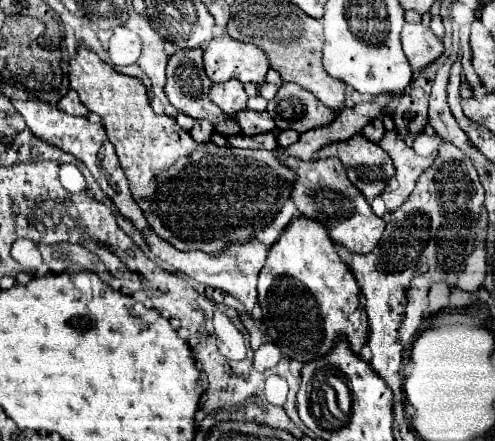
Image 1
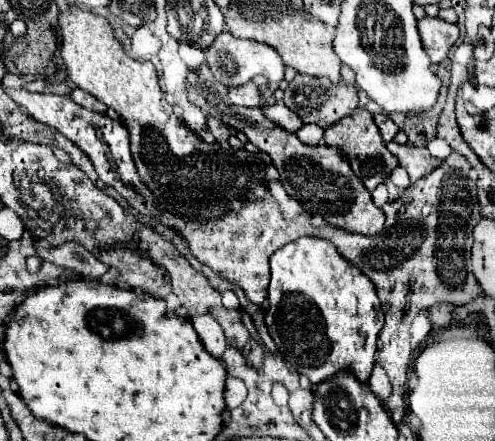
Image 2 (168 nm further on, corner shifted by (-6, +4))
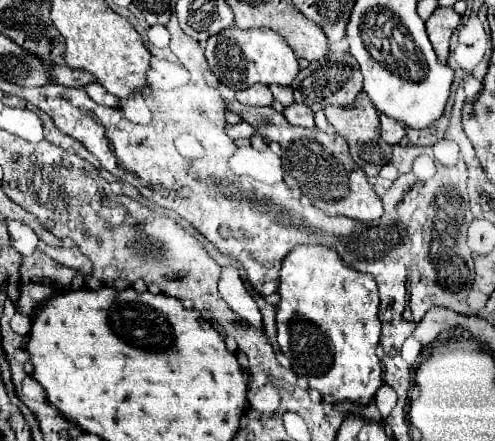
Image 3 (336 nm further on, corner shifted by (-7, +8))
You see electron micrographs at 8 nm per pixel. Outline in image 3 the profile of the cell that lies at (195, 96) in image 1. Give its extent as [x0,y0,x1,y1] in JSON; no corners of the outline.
[231,104,383,222]

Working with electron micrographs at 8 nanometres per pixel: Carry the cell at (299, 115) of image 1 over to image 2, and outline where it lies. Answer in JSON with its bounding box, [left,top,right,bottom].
[284,74,358,128]

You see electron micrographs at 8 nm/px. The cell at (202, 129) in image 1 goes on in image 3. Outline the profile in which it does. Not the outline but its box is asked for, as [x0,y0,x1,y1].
[225,122,255,140]

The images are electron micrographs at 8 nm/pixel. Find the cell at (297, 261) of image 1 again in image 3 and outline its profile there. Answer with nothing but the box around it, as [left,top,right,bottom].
[277,244,383,404]

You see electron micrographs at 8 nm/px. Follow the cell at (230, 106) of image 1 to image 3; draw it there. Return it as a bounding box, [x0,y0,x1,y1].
[237,84,273,106]

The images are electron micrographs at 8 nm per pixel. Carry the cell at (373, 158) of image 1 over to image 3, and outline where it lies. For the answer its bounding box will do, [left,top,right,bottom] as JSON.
[325,92,391,178]

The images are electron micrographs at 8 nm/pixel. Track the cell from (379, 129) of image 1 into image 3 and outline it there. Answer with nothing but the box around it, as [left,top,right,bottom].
[381,114,405,144]

